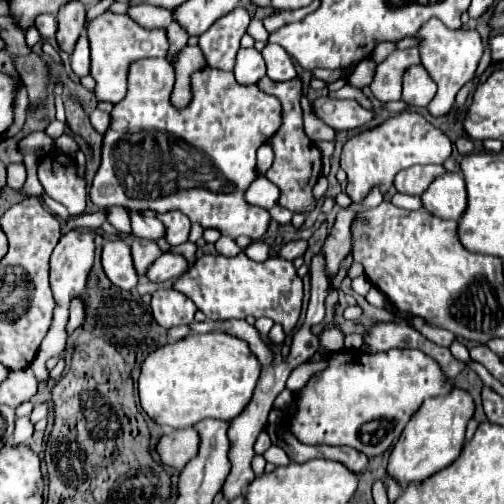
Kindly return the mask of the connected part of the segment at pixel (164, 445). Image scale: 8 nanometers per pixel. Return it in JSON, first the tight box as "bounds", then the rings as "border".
{"bounds":[158,428,198,470],"border":[[[182,428],[168,432],[158,442],[158,454],[166,466],[182,470],[198,454],[198,432],[196,428]]]}

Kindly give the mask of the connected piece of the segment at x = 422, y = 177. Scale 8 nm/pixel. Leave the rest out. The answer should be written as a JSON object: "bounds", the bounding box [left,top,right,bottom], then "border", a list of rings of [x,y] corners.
{"bounds":[394,166,444,196],"border":[[[412,166],[396,176],[394,186],[402,194],[420,196],[430,186],[430,180],[442,176],[444,172],[444,166]]]}

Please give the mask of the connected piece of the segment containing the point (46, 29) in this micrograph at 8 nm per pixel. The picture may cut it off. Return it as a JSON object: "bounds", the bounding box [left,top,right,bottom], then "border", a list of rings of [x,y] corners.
{"bounds":[36,14,58,38],"border":[[[40,14],[40,16],[36,16],[36,26],[38,26],[42,38],[50,38],[56,34],[58,22],[56,22],[54,14]]]}

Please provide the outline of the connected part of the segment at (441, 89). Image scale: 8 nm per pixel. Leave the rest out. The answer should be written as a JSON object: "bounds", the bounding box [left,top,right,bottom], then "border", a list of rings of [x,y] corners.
{"bounds":[418,20,484,118],"border":[[[438,20],[426,22],[420,28],[418,36],[422,38],[422,44],[420,44],[422,66],[426,68],[426,72],[430,72],[430,78],[438,86],[438,94],[428,104],[428,112],[434,118],[442,118],[442,116],[450,114],[450,110],[454,106],[454,100],[456,100],[456,94],[460,92],[460,88],[474,78],[474,72],[476,72],[478,62],[480,62],[482,52],[484,52],[484,44],[482,44],[482,38],[480,38],[480,34],[476,30],[474,32],[450,30]]]}

